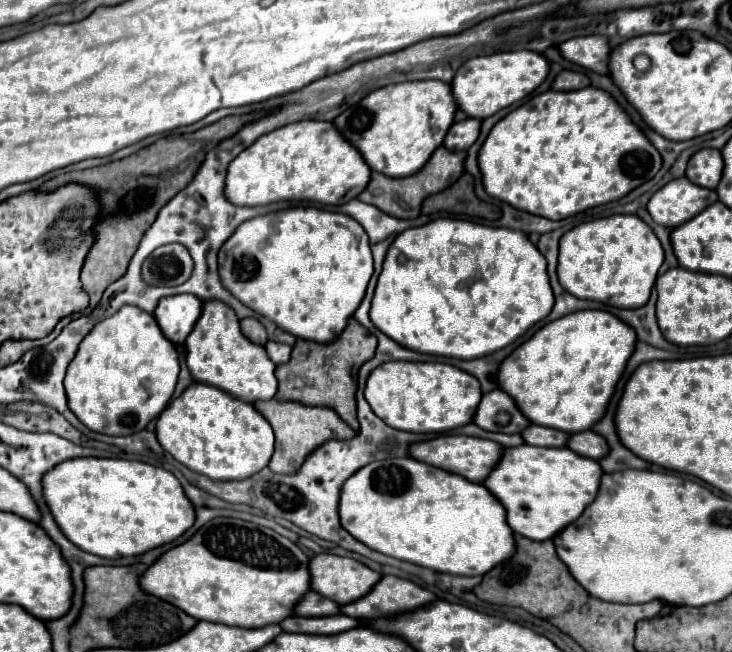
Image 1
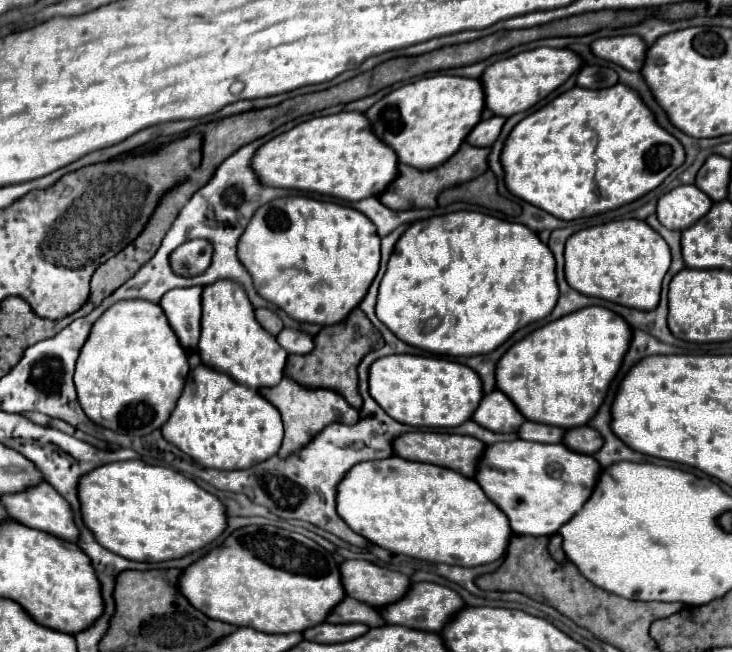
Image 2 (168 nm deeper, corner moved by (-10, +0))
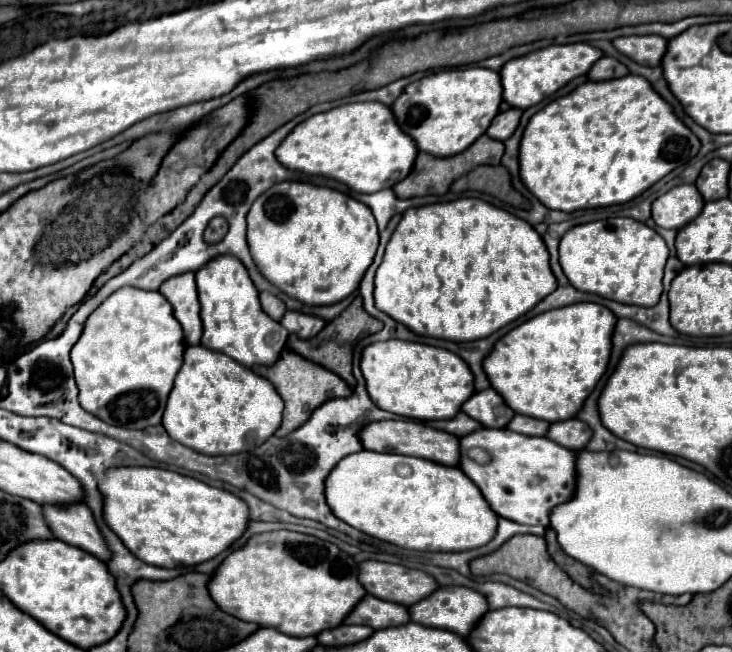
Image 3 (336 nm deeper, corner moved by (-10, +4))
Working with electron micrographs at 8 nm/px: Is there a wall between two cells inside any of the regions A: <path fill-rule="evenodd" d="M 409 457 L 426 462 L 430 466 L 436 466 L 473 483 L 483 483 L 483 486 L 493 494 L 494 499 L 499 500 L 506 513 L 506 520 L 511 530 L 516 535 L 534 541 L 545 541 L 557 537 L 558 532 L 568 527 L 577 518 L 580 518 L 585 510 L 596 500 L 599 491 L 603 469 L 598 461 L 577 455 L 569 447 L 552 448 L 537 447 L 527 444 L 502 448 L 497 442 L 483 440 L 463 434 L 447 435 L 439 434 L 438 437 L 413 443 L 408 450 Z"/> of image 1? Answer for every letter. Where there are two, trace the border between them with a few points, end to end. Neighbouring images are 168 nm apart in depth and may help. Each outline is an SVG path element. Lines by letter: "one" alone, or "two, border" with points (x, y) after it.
A: two, border (503, 448), (502, 457), (492, 468), (483, 483)

